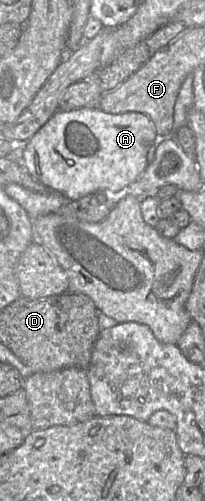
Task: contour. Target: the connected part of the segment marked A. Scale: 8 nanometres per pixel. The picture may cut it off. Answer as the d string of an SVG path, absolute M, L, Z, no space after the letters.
M99 107L97 108L80 108L68 112L57 111L49 121L42 126L33 137L23 144L22 157L23 165L26 171L36 180L40 181L49 190L61 193L63 196L70 200L77 200L87 195L94 193L105 193L109 199L113 199L113 203L117 203L120 199L120 195L124 192L128 192L148 166L147 154L150 147L153 145L157 137L155 126L151 119L143 114L137 112L127 112L122 114L109 114L105 113Z

